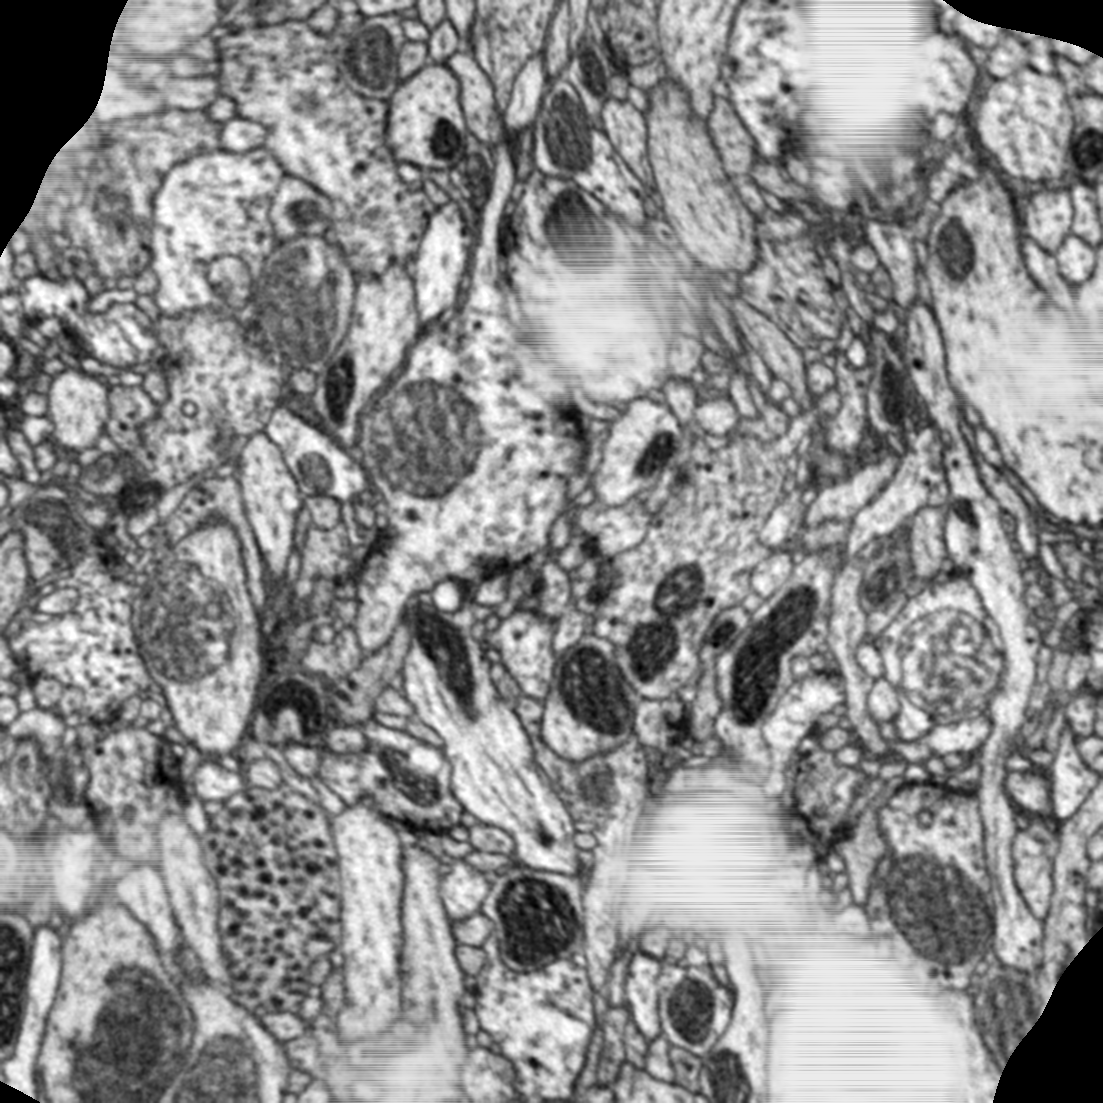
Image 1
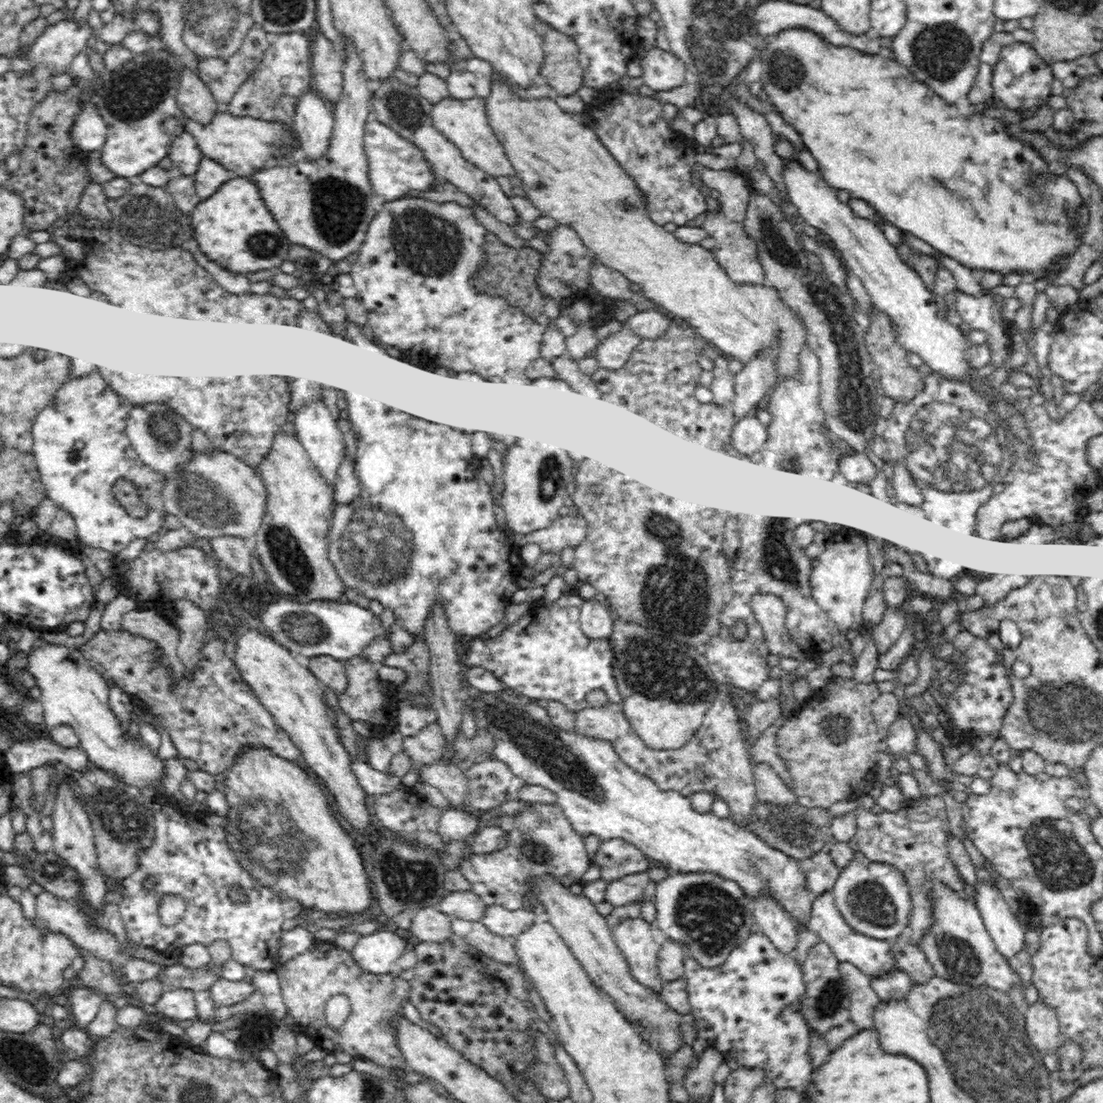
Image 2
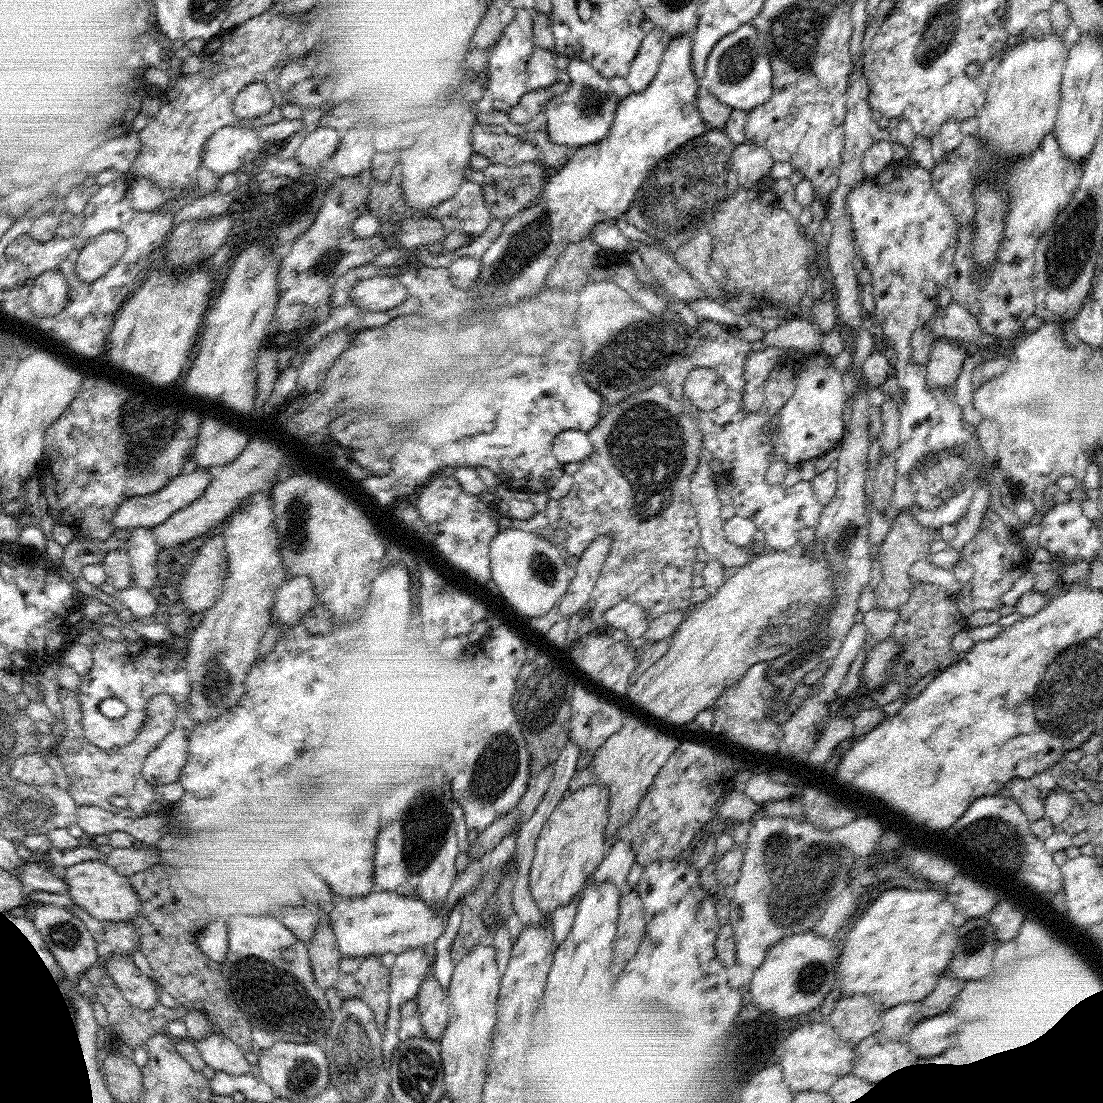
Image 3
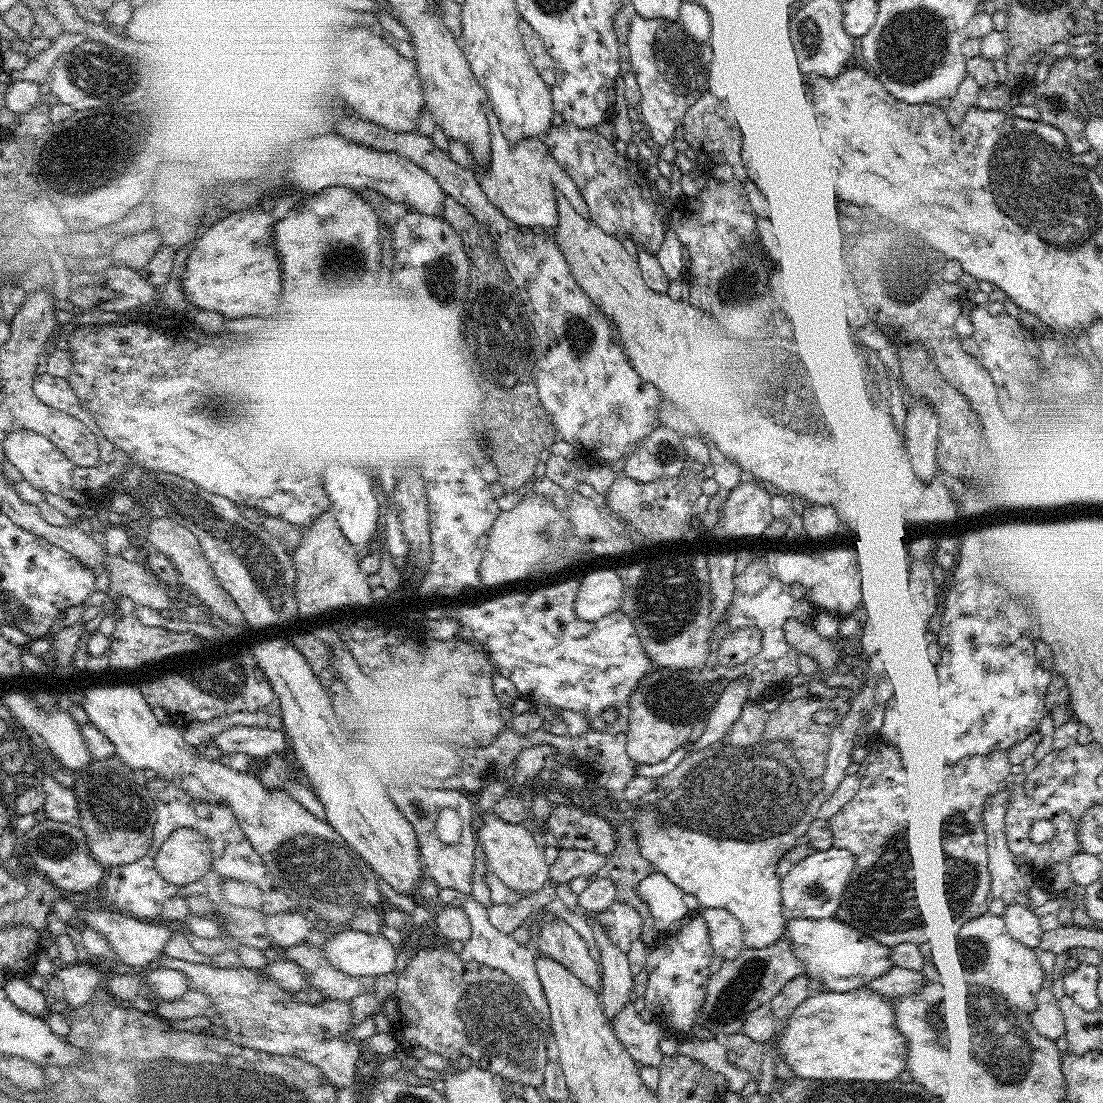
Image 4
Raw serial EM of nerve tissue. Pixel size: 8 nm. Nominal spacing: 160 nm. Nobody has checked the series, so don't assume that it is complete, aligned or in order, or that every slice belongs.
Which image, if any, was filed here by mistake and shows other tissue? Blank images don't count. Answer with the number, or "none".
none

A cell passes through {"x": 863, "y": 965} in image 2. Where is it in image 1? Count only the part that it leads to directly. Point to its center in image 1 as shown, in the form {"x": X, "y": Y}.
{"x": 641, "y": 987}

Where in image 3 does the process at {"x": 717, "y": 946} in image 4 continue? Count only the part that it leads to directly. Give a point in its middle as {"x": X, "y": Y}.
{"x": 646, "y": 61}

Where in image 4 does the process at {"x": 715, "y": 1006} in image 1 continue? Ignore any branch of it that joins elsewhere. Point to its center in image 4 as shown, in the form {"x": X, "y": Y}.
{"x": 814, "y": 882}

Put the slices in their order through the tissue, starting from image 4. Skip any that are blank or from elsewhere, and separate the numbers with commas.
4, 3, 2, 1

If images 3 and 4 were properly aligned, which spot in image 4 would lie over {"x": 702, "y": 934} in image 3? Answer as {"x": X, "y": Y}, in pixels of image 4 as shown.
{"x": 599, "y": 37}

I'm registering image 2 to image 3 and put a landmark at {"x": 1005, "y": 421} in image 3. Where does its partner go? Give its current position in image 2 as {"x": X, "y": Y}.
{"x": 1022, "y": 485}

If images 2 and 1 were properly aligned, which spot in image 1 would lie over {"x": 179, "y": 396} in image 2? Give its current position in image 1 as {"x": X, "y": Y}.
{"x": 335, "y": 207}

